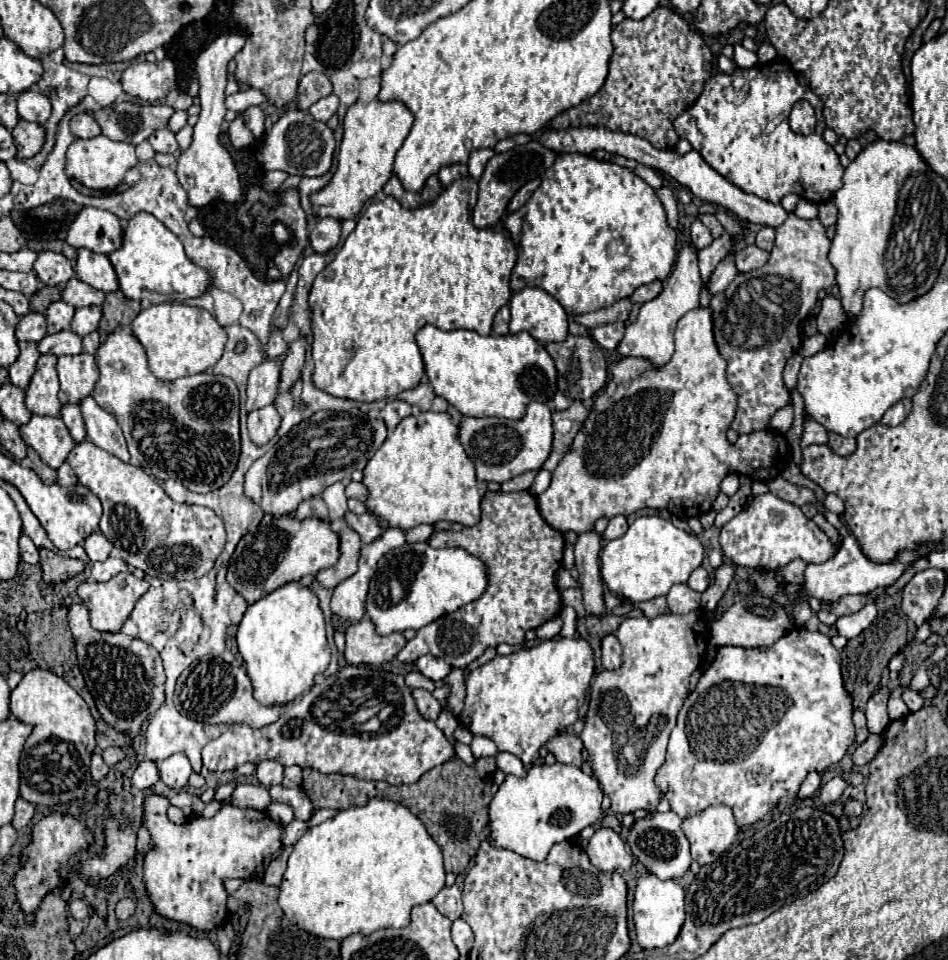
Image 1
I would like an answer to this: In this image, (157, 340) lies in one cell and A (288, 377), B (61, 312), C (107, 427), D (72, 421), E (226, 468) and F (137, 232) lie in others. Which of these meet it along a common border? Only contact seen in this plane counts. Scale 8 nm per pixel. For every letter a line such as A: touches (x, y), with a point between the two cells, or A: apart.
A: apart
B: apart
C: apart
D: apart
E: touches (150, 369)
F: touches (165, 301)

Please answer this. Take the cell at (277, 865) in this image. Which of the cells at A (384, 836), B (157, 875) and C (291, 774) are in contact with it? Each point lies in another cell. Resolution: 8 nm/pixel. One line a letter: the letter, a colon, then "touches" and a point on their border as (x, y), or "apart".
A: touches (286, 866)
B: touches (275, 852)
C: apart

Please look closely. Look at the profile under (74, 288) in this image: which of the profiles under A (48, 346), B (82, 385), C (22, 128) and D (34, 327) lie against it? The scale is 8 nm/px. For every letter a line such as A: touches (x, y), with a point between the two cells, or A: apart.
A: apart
B: apart
C: apart
D: apart

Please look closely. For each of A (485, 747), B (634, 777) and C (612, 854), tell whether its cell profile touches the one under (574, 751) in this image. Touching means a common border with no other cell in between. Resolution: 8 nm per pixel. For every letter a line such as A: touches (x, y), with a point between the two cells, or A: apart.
A: apart
B: touches (582, 741)
C: apart

